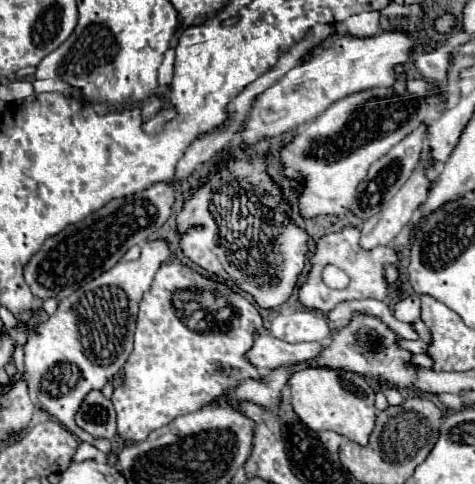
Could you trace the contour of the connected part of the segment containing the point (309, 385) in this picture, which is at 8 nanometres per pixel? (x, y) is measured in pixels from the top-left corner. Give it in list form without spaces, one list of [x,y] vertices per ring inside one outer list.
[[[305,368],[291,376],[291,404],[295,414],[315,432],[333,430],[351,442],[365,446],[375,426],[375,390],[371,384],[353,372],[331,368]]]

